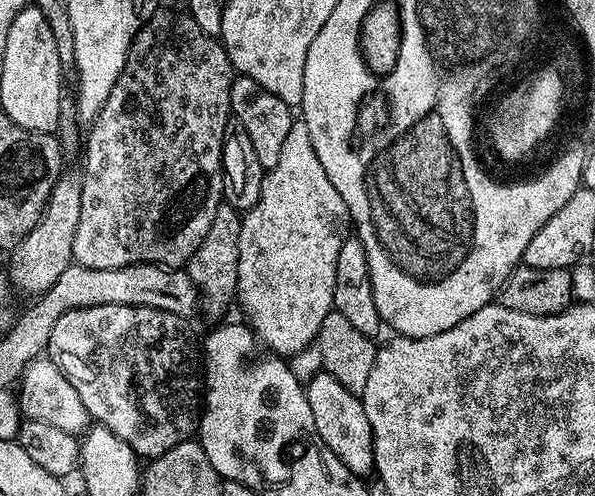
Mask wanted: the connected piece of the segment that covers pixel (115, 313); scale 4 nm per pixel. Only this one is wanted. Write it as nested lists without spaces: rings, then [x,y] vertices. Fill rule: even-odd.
[[[104,304],[103,306],[93,306],[92,308],[80,308],[72,312],[64,312],[60,320],[56,320],[56,328],[52,328],[52,336],[46,345],[46,354],[64,372],[66,379],[80,392],[80,400],[84,400],[84,408],[88,408],[91,419],[97,425],[108,428],[132,448],[139,459],[153,460],[158,458],[168,448],[176,448],[176,444],[193,439],[198,429],[200,421],[200,391],[203,389],[204,382],[200,377],[200,350],[194,346],[194,338],[186,331],[187,323],[178,318],[172,312],[160,312],[156,308],[140,308],[139,306],[121,306],[120,304]]]

